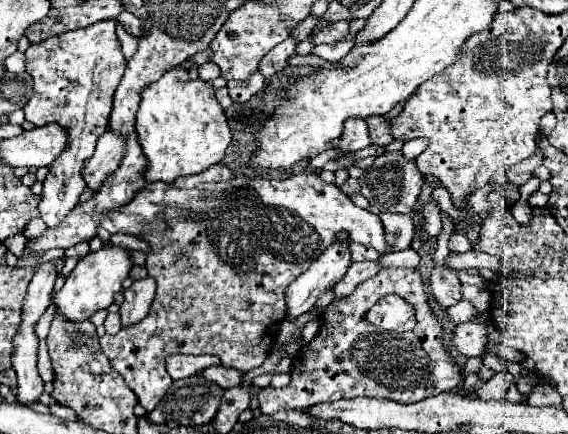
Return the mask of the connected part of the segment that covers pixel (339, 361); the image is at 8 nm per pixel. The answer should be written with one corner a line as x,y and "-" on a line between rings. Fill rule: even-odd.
383,268
377,276
361,282
353,294
335,298
321,314
321,330
319,334
305,344
295,356
293,356
293,370
291,370
291,382
287,388
271,388
267,386
259,392
259,408
263,414
275,414
279,410
295,410
295,408
309,408
323,402
335,402
341,398
357,398
357,396
369,396
369,398
389,398
395,402
419,402
429,396
437,396
443,392
453,390
461,382
461,370
451,360
449,352
443,348
443,328
435,320
433,312
429,310
429,302
423,292
423,280
417,270
411,268
-
387,294
399,294
403,300
407,300
415,308
417,324
411,332
387,332
381,328
375,328
365,320
365,314
369,308

